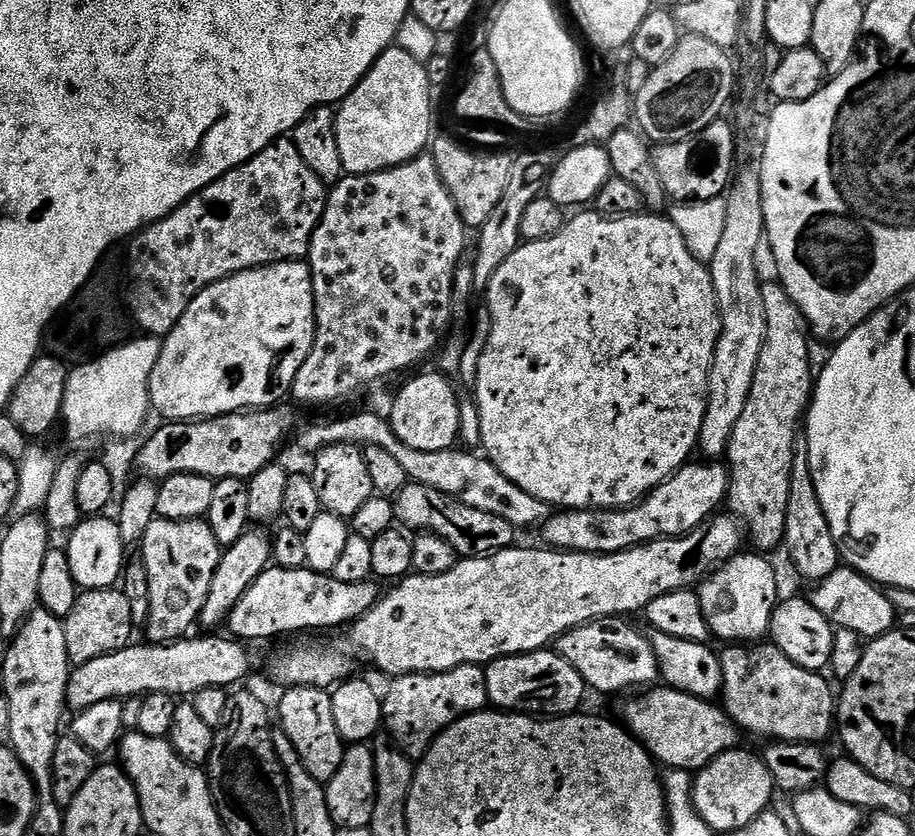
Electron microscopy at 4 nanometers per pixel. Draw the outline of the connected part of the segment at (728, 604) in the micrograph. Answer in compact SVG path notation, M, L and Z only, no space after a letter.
M737 554L722 568L716 569L699 585L702 614L708 623L709 633L724 642L760 642L769 635L772 615L778 603L776 572L771 559L763 555Z

